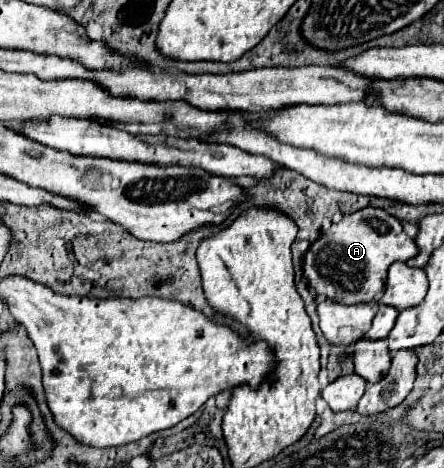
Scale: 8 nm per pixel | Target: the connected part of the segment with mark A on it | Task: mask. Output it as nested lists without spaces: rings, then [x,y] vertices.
[[[364,208],[332,224],[330,234],[320,236],[304,260],[304,276],[316,294],[340,304],[378,302],[384,292],[386,270],[396,260],[408,260],[418,254],[416,242],[404,234],[398,218],[382,208]]]

